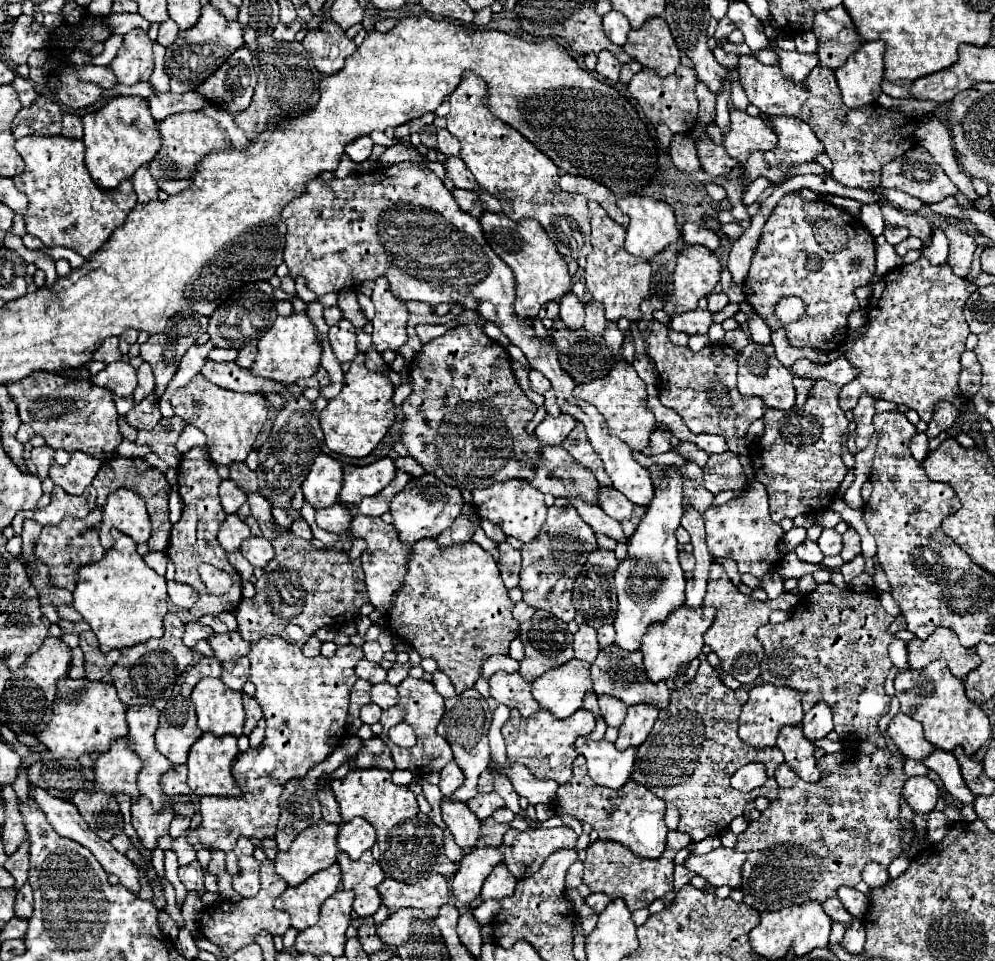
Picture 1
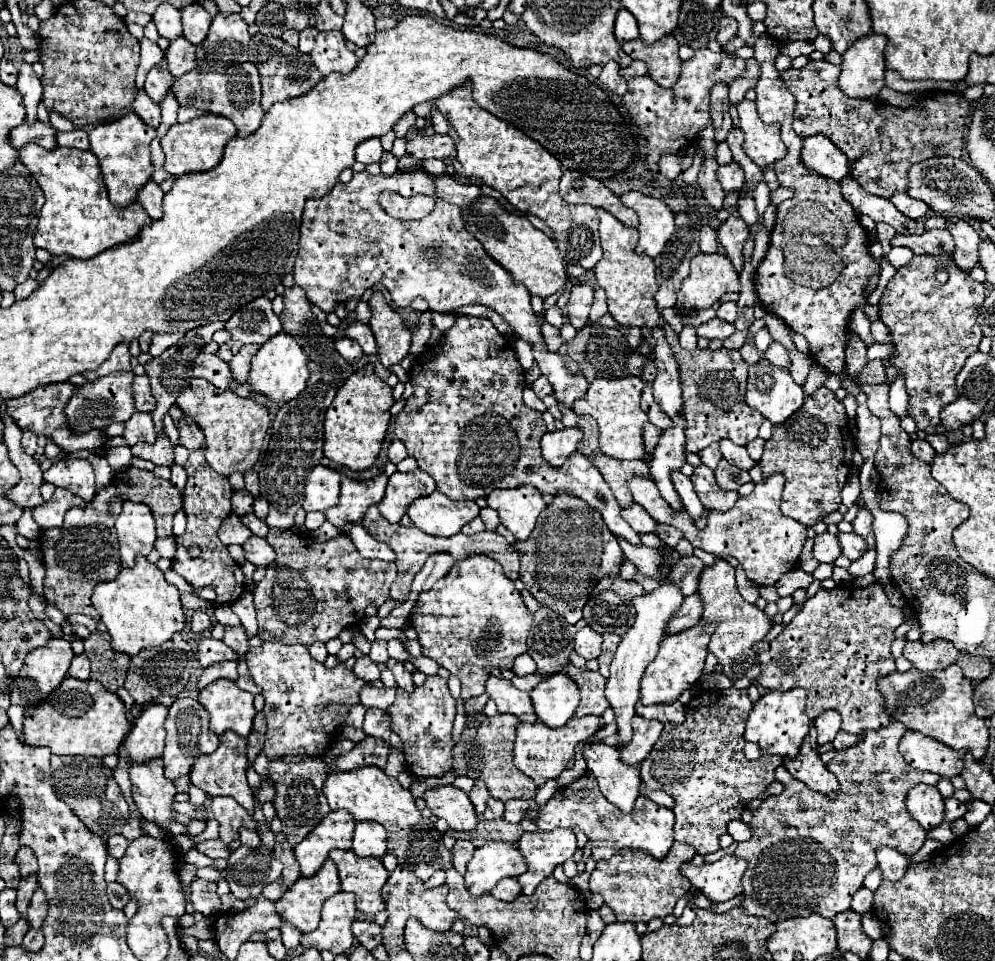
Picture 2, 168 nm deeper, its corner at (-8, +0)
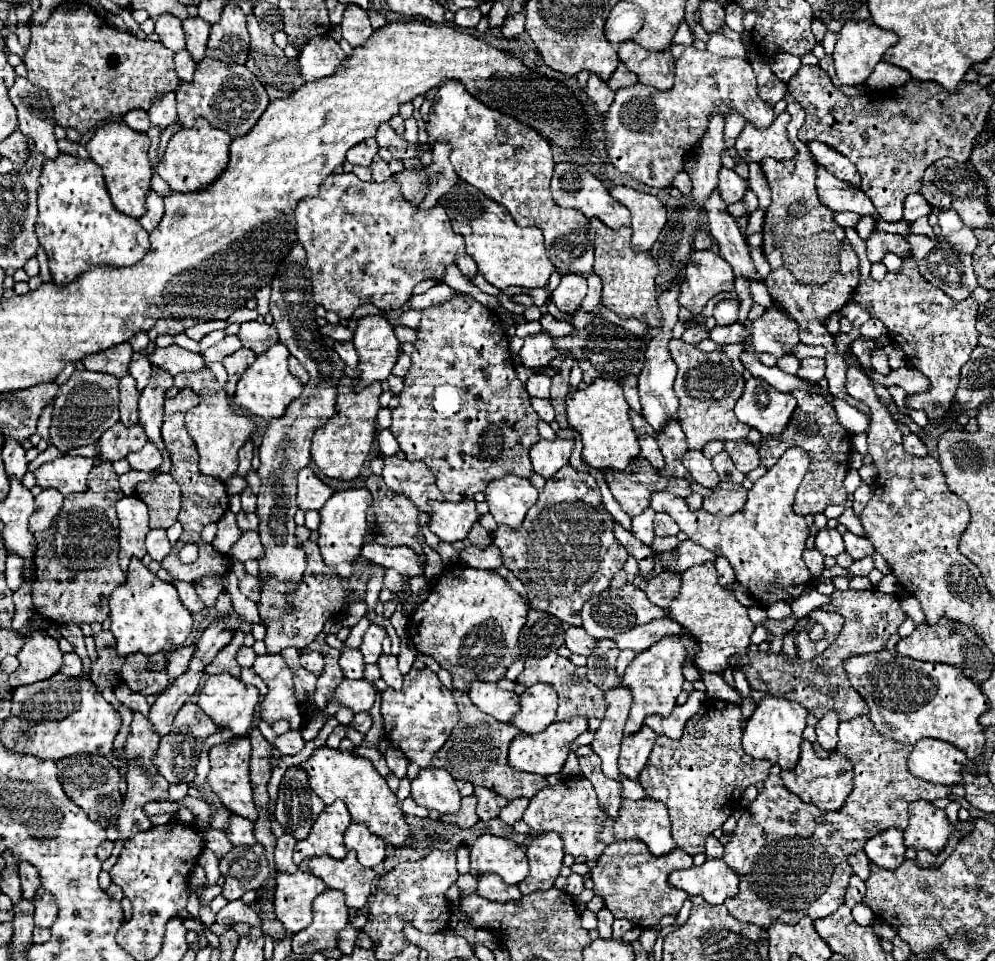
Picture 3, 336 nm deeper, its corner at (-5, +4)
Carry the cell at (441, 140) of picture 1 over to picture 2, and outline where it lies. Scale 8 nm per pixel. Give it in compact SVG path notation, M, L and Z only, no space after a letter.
M415 133L413 137L405 137L407 153L415 155L417 159L445 159L455 155L455 141L449 135L423 135Z

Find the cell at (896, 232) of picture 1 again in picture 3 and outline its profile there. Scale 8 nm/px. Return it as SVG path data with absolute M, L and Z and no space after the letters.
M906 235L906 243L910 245L910 253L916 259L918 269L924 275L924 279L930 281L934 287L944 289L950 297L954 297L954 301L966 299L974 291L974 287L978 285L971 255L954 253L954 249L946 241L938 241L938 239L926 237L926 235Z

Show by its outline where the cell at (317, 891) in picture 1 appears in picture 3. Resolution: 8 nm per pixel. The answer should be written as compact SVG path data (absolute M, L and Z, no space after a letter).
M308 861L298 865L294 875L280 873L276 877L274 915L288 933L298 933L312 923L312 901L324 889L324 881L308 869Z

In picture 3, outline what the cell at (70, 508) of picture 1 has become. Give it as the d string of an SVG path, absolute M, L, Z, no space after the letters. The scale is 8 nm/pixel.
M44 489L38 497L34 497L34 501L36 501L36 511L30 515L30 521L28 521L32 533L44 531L50 527L50 523L62 509L64 495L58 493L58 489Z

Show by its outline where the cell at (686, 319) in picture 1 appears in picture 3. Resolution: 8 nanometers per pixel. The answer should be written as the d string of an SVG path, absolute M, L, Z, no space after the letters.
M732 323L732 325L716 325L714 329L710 329L710 339L714 343L718 343L720 347L722 345L728 345L728 343L738 343L738 341L744 341L746 339L746 329L744 325L740 323Z

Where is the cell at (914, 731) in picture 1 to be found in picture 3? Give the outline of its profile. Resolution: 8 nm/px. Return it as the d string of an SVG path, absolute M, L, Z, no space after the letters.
M920 739L910 755L908 755L908 769L914 777L924 781L954 785L962 781L962 765L964 755L954 745L948 745L940 739Z

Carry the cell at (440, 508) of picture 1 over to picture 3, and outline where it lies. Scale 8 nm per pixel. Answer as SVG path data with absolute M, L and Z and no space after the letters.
M428 501L430 505L430 531L442 541L454 543L468 537L468 531L474 521L478 521L476 501Z

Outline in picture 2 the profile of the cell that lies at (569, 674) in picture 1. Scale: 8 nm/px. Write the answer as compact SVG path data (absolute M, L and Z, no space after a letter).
M563 673L549 675L531 691L531 703L537 721L557 729L573 717L579 705L579 687Z

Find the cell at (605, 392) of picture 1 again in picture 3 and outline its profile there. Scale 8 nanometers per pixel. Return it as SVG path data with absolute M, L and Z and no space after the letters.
M596 379L586 389L570 391L566 397L566 415L568 423L580 433L584 443L582 457L590 467L596 469L626 469L632 457L640 455L638 437L632 429L630 407L624 399L624 389L618 381Z

